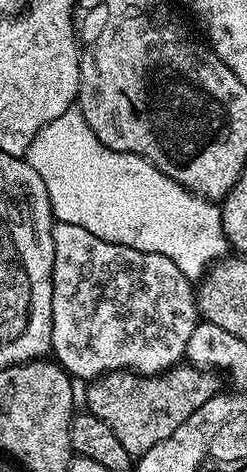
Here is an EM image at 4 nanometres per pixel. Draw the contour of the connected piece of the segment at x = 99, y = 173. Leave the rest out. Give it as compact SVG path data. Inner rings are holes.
M80 107L68 108L59 114L59 118L55 118L55 122L43 126L43 130L39 130L31 142L27 159L35 174L43 178L43 186L47 186L54 221L83 226L83 230L91 230L95 238L122 244L131 250L163 254L163 258L171 258L171 262L183 270L186 278L194 282L200 281L218 260L230 255L231 249L223 234L221 210L214 201L193 195L142 156L111 151L106 144L99 142Z

